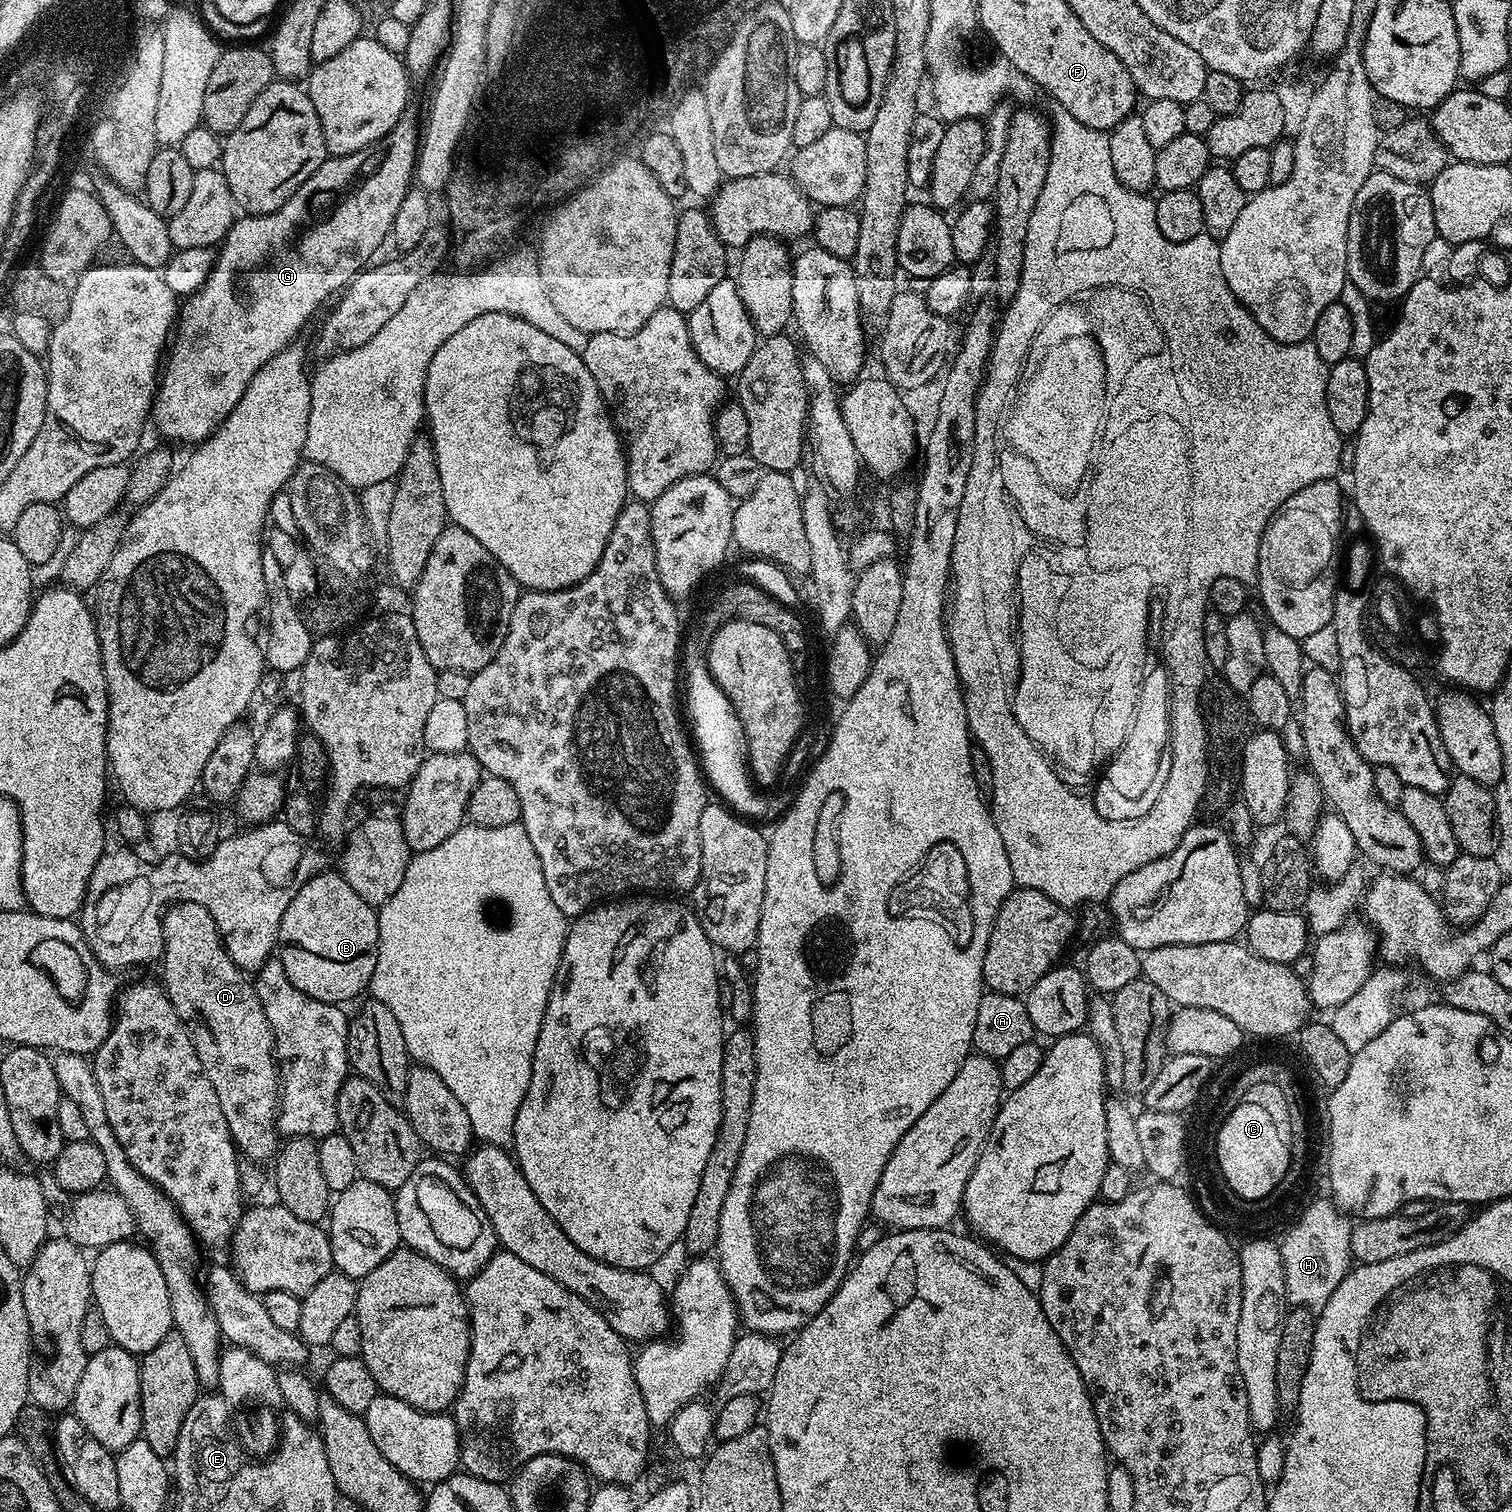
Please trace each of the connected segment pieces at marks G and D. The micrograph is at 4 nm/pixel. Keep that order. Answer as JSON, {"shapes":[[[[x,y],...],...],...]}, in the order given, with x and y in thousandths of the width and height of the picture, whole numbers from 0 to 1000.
{"shapes":[[[[268,75],[265,77],[263,82],[252,93],[247,93],[244,98],[240,98],[228,103],[220,103],[214,106],[213,110],[210,110],[210,112],[208,112],[208,115],[205,115],[205,118],[202,118],[202,120],[200,120],[200,123],[197,123],[195,128],[184,140],[173,142],[173,143],[161,142],[154,147],[153,151],[148,155],[148,158],[144,162],[144,166],[142,167],[140,178],[136,184],[136,187],[130,193],[124,196],[118,204],[118,211],[115,215],[115,222],[113,223],[112,229],[110,231],[110,237],[107,241],[107,248],[104,251],[104,256],[99,273],[100,280],[101,281],[103,280],[104,284],[110,290],[114,291],[116,294],[127,294],[126,295],[134,294],[146,282],[146,279],[153,274],[155,269],[157,269],[157,266],[160,263],[163,255],[165,255],[168,247],[171,245],[173,245],[173,242],[176,242],[176,239],[179,239],[179,237],[183,235],[187,230],[191,229],[195,226],[193,224],[203,216],[204,211],[214,200],[216,202],[223,194],[229,190],[230,187],[247,171],[245,169],[251,165],[251,161],[257,158],[261,142],[263,141],[263,138],[266,135],[266,132],[269,131],[271,125],[273,124],[278,89],[276,79],[275,82],[275,79],[272,75]]],[[[131,597],[114,597],[108,604],[107,618],[108,618],[108,632],[107,633],[108,648],[107,647],[107,653],[111,657],[115,668],[122,674],[124,683],[127,685],[128,694],[131,694],[131,702],[134,702],[134,708],[136,710],[136,713],[139,713],[139,718],[142,718],[142,724],[144,724],[144,729],[147,731],[147,737],[149,739],[149,745],[152,747],[153,755],[155,755],[158,764],[167,771],[175,771],[177,767],[177,769],[182,768],[183,763],[185,761],[187,756],[185,747],[183,745],[183,736],[185,729],[185,708],[180,689],[180,679],[176,673],[176,668],[173,668],[173,663],[169,657],[169,650],[162,644],[159,643],[159,640],[153,635],[153,630],[148,626],[147,621],[143,614],[142,607],[139,604],[139,602],[136,602],[136,599],[131,599]]]]}

